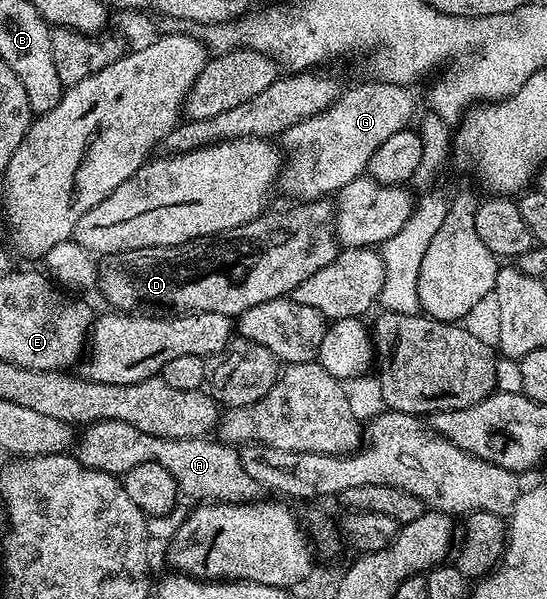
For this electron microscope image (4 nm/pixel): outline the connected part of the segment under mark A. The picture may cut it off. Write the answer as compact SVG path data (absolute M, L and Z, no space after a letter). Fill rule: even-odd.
M101 421L92 423L82 428L83 436L79 439L79 451L77 458L86 467L92 467L98 471L104 471L116 477L122 477L133 465L145 465L156 463L165 469L173 477L173 481L179 486L180 492L191 499L199 499L200 504L205 503L249 503L260 498L261 488L245 469L239 460L239 451L230 443L220 443L211 437L201 439L166 439L165 437L153 437L149 433L141 433L141 429L133 429L133 425L125 425L125 421Z

